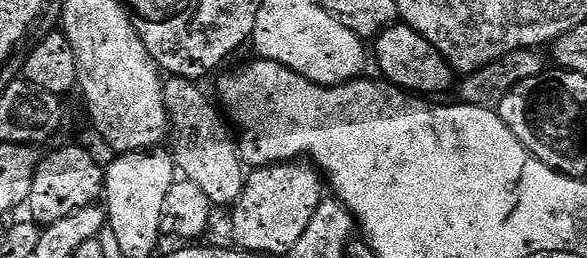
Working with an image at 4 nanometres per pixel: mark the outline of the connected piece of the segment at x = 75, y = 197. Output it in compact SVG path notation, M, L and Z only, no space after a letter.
M67 145L64 149L53 150L48 157L44 156L40 160L33 175L33 187L29 191L29 199L25 206L26 212L31 212L30 220L39 227L46 227L96 204L104 196L104 172L104 166L95 162L94 155L79 145Z

